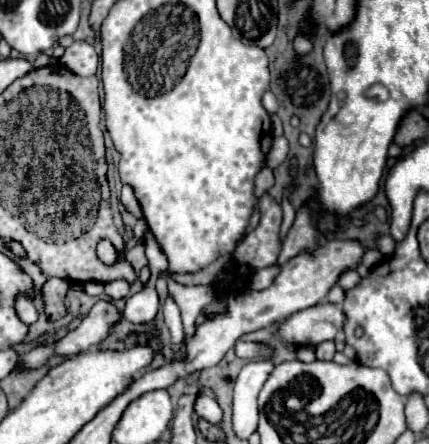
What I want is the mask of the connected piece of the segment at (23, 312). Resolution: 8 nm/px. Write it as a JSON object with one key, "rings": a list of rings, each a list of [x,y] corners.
{"rings":[[[16,298],[16,310],[18,310],[18,316],[24,324],[34,324],[38,320],[38,312],[36,312],[34,304],[24,298]]]}

